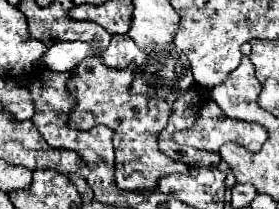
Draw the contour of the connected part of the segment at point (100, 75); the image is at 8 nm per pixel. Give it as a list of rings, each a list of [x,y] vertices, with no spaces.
[[[98,56],[82,60],[72,68],[72,76],[66,84],[68,92],[76,98],[76,106],[68,114],[68,126],[76,130],[90,130],[96,124],[114,130],[114,182],[122,190],[152,190],[158,186],[158,178],[170,172],[184,174],[188,166],[184,162],[172,160],[158,148],[158,134],[166,128],[172,104],[162,96],[134,96],[130,94],[130,84],[136,74],[136,64],[128,68],[110,68]]]

